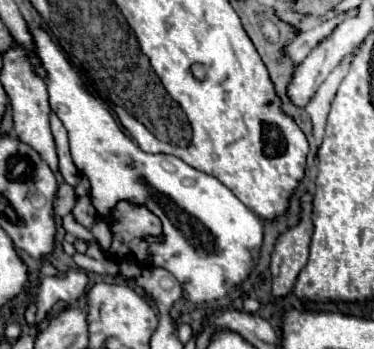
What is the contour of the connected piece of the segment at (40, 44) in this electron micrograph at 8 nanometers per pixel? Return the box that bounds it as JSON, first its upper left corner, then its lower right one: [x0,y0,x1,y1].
[30,27,262,303]

